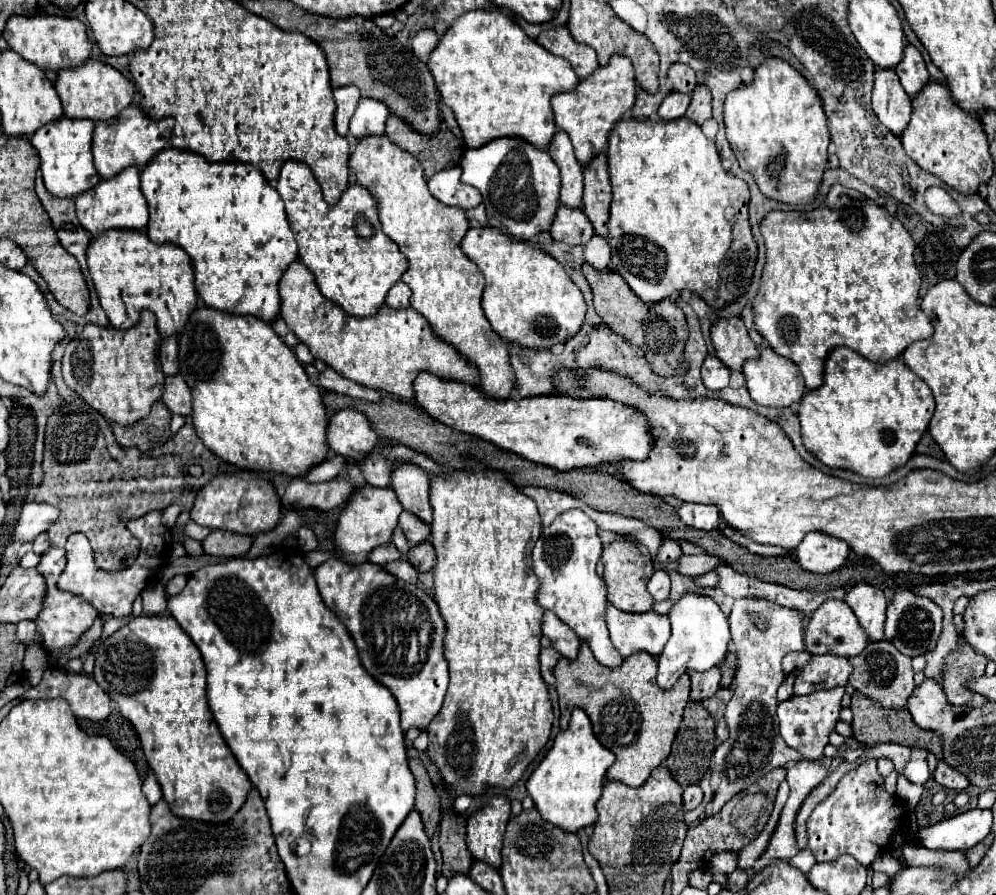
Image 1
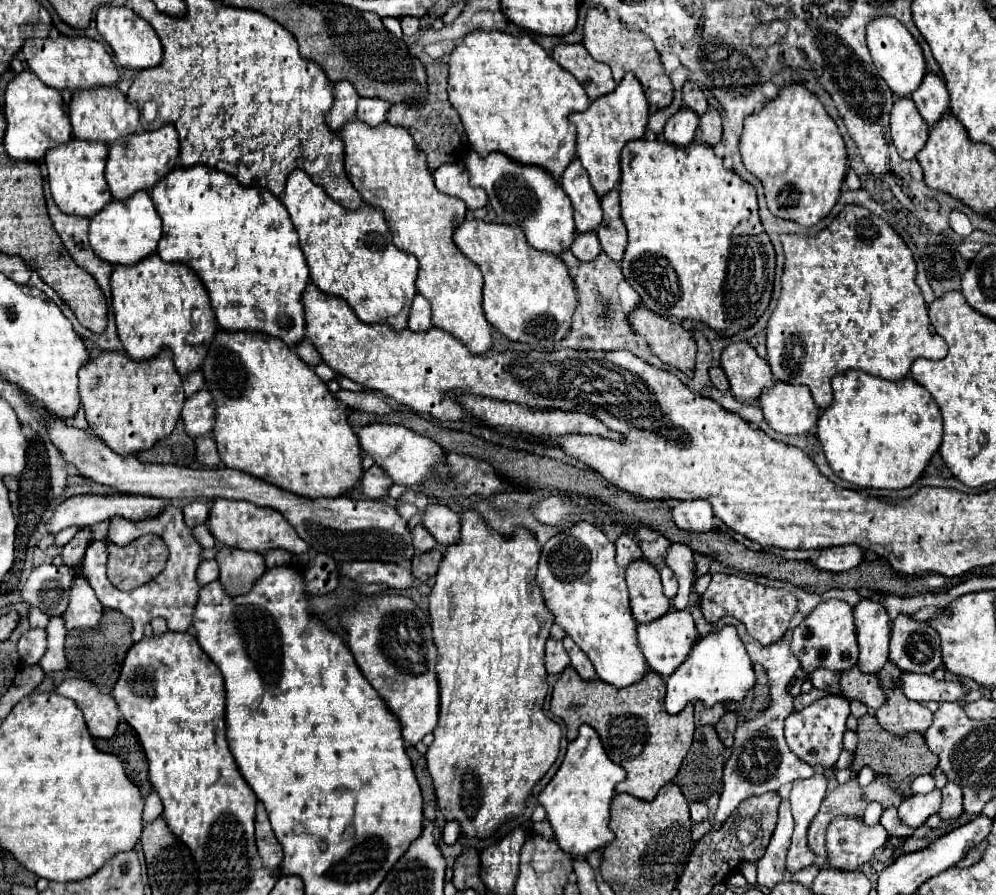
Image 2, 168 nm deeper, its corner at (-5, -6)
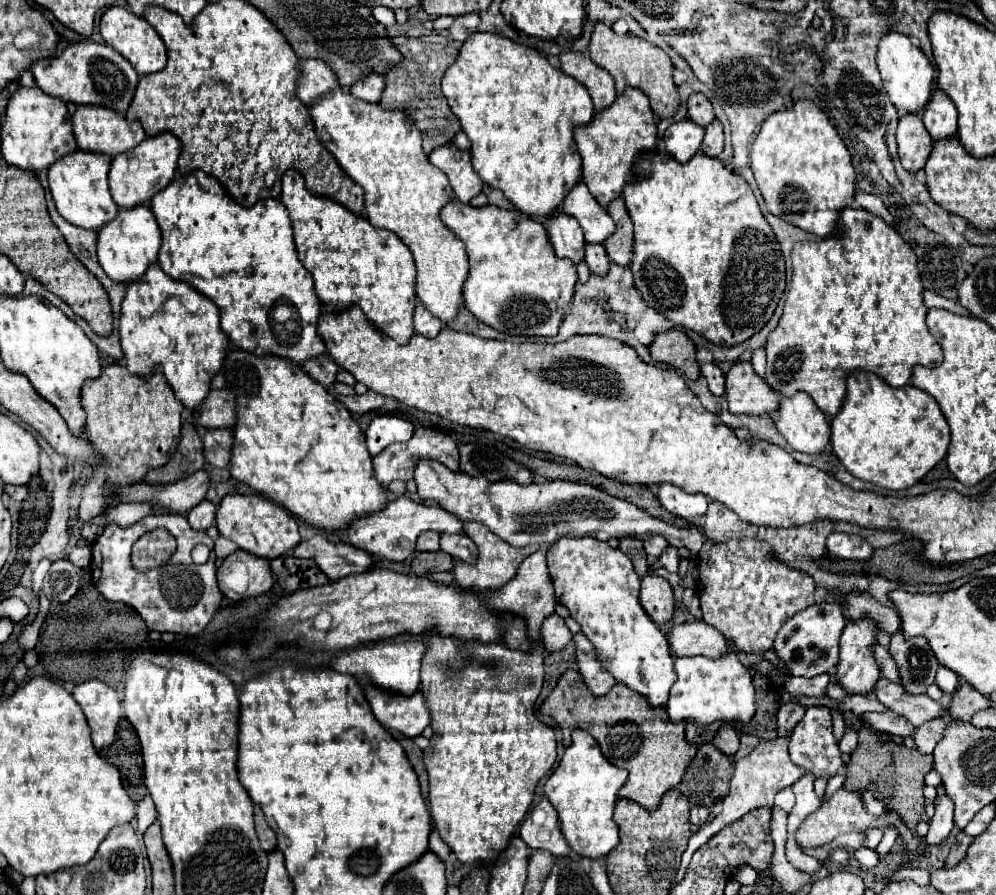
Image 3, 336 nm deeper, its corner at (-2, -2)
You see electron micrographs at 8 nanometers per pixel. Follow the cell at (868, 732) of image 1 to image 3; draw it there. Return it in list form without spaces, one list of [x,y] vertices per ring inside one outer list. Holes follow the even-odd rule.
[[[862,727],[858,731],[858,747],[850,757],[850,763],[846,765],[844,787],[850,791],[864,791],[868,787],[874,793],[874,797],[886,805],[886,809],[898,811],[906,821],[906,825],[916,835],[914,831],[916,823],[928,821],[924,811],[922,787],[924,787],[924,775],[930,769],[932,769],[932,755],[926,755],[906,745],[898,745],[894,741],[882,741],[868,727]]]

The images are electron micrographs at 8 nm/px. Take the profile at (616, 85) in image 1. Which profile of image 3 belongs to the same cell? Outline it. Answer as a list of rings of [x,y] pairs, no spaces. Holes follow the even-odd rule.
[[[626,87],[608,109],[594,113],[590,125],[578,125],[574,129],[574,137],[582,155],[582,181],[594,199],[606,207],[614,197],[620,197],[622,187],[632,181],[634,157],[640,151],[656,149],[656,121],[648,97],[640,89]]]

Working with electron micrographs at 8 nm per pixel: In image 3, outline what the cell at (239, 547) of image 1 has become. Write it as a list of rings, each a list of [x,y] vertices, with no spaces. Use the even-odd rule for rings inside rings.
[[[242,549],[234,551],[220,563],[216,577],[222,595],[230,601],[258,597],[268,593],[274,585],[270,561],[250,555]]]

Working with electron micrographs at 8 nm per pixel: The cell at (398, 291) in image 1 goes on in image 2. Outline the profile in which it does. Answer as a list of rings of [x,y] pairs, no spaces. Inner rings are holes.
[[[417,295],[409,313],[409,329],[413,331],[429,331],[433,327],[431,323],[431,305],[425,297]]]

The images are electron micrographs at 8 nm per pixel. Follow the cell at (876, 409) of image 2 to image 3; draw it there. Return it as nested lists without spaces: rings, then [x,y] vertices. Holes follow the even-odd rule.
[[[870,371],[848,375],[846,397],[830,429],[832,453],[854,477],[894,491],[916,485],[946,455],[950,443],[948,423],[934,397],[914,385],[894,389]]]

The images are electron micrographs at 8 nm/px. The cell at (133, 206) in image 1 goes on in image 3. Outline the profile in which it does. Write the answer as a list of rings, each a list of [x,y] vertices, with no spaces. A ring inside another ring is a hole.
[[[136,205],[134,209],[122,209],[118,217],[98,229],[98,261],[106,275],[114,281],[130,283],[142,277],[150,263],[156,261],[160,249],[160,229],[148,205]]]

